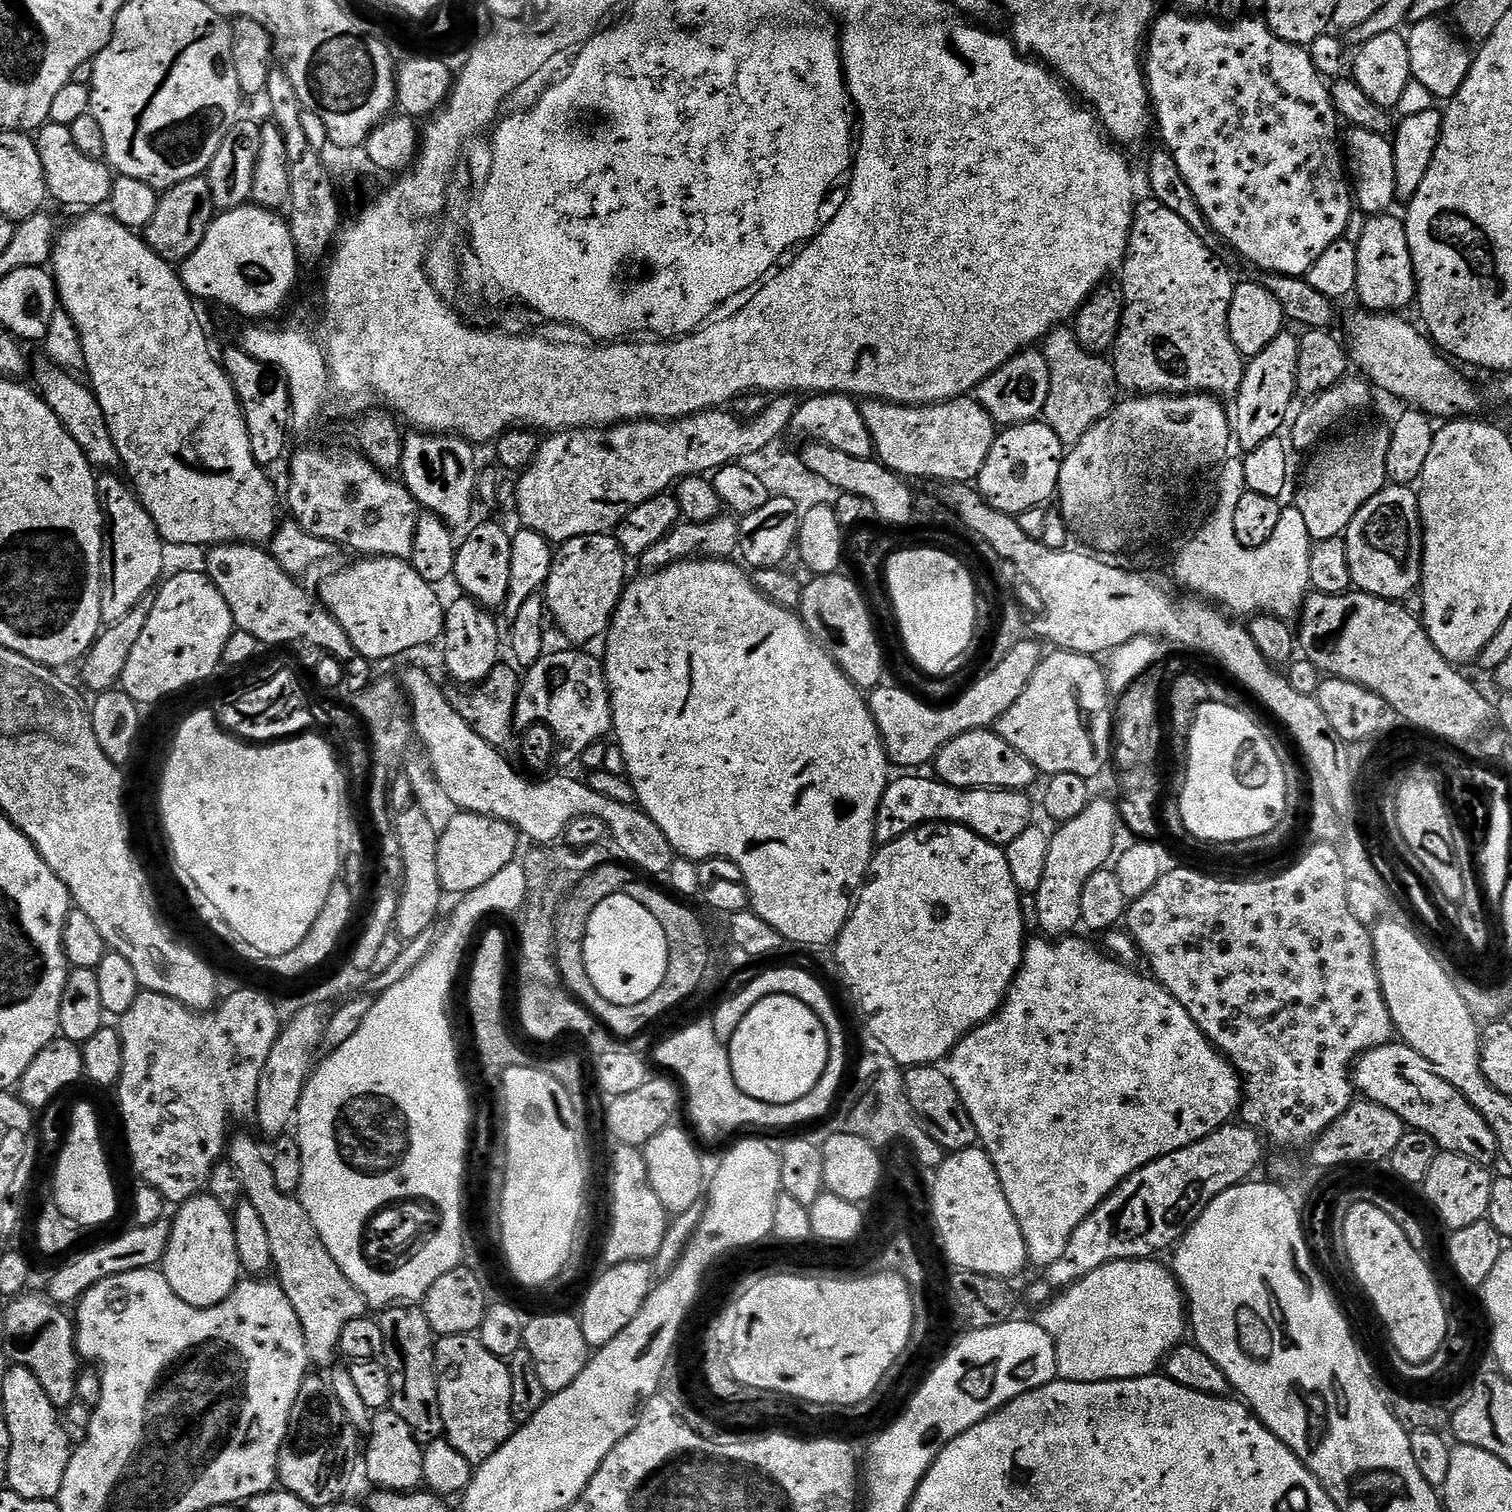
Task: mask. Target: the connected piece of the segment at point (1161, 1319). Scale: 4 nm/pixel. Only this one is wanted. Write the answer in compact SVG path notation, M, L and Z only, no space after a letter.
M1155 1259L1151 1260L1119 1260L1110 1262L1106 1266L1098 1266L1086 1278L1079 1280L1077 1284L1072 1284L1069 1288L1063 1289L1059 1294L1053 1295L1047 1304L1039 1309L1040 1317L1038 1323L1041 1328L1050 1334L1050 1338L1056 1343L1056 1375L1062 1380L1073 1380L1074 1382L1102 1382L1103 1380L1133 1380L1143 1376L1153 1375L1167 1360L1174 1349L1179 1348L1186 1336L1186 1301L1184 1292L1180 1288L1180 1283L1176 1281L1171 1267L1164 1268Z

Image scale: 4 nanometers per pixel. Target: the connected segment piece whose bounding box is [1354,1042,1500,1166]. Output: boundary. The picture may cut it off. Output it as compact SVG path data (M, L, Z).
M1393 1042L1364 1053L1354 1065L1354 1084L1363 1099L1374 1100L1377 1104L1386 1106L1388 1110L1394 1110L1394 1114L1398 1114L1398 1118L1402 1118L1409 1129L1430 1134L1437 1149L1457 1152L1485 1166L1492 1166L1492 1163L1498 1160L1500 1147L1494 1130L1490 1130L1486 1118L1482 1118L1482 1114L1478 1114L1478 1110L1470 1106L1468 1099L1454 1085L1446 1082L1446 1078L1440 1076L1430 1061L1422 1058L1422 1054L1418 1054L1410 1045Z

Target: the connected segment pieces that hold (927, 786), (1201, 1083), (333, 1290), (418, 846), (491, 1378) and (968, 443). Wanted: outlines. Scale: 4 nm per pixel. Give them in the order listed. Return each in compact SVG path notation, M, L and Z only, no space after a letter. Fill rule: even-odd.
M900 774L884 791L876 815L876 844L883 846L922 824L961 824L992 844L1006 846L1033 823L1032 804L1024 792L995 788L955 788L924 774Z
M1072 934L1067 938L1029 939L1024 946L1020 969L1016 971L1016 977L1000 1011L979 1028L962 1037L946 1061L946 1071L958 1090L958 1098L962 1098L974 1122L979 1143L987 1152L998 1174L998 1182L1002 1182L1006 1202L1010 1202L1010 1210L1014 1210L1014 1218L1018 1218L1018 1226L1022 1230L1022 1238L1028 1251L1028 1264L1037 1264L1037 1269L1040 1270L1048 1268L1054 1262L1058 1262L1058 1258L1062 1258L1066 1242L1070 1242L1074 1230L1078 1230L1084 1219L1123 1180L1130 1178L1130 1174L1174 1150L1180 1150L1201 1140L1206 1134L1220 1128L1225 1116L1220 1109L1220 1084L1216 1081L1216 1076L1228 1091L1228 1104L1232 1110L1239 1109L1242 1099L1241 1077L1204 1037L1194 1018L1186 1014L1186 1006L1182 1006L1182 1002L1175 1000L1161 984L1156 983L1155 979L1131 972L1128 969L1131 967L1127 963L1103 951L1100 953L1094 945L1087 944L1078 937L1079 935Z
M240 1132L231 1137L226 1149L227 1163L238 1170L242 1182L243 1199L249 1209L262 1218L266 1234L270 1238L270 1254L275 1279L282 1286L298 1322L302 1322L302 1334L306 1338L308 1359L313 1365L328 1368L338 1360L342 1330L346 1322L365 1315L370 1305L364 1295L342 1274L338 1262L330 1258L330 1250L318 1238L318 1230L310 1222L306 1210L295 1195L278 1190L274 1182L274 1170L271 1159L263 1148L248 1132Z
M400 774L392 783L389 792L389 809L394 815L395 832L401 846L402 858L405 860L405 870L402 879L404 893L399 893L396 905L395 935L407 942L418 938L420 934L433 927L436 915L440 912L440 899L446 896L438 882L438 833L430 826L426 814L413 804L411 782L409 778Z
M475 1335L445 1336L436 1345L438 1406L442 1410L444 1436L474 1466L479 1466L508 1441L514 1431L512 1418L512 1368L501 1357L490 1354Z
M960 396L957 400L943 400L941 404L919 406L889 404L887 400L868 398L860 404L860 413L872 436L872 446L880 463L905 478L925 476L928 480L944 480L943 482L975 481L986 462L986 454L990 454L990 446L994 446L998 435L996 421L992 420L988 411L975 398L968 396Z

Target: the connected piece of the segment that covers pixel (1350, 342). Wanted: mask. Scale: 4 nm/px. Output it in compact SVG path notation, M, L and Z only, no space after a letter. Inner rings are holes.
M1359 311L1348 320L1346 347L1351 363L1355 367L1357 364L1365 372L1361 373L1379 391L1381 388L1382 391L1405 400L1408 403L1405 405L1425 412L1427 416L1441 416L1441 421L1444 422L1457 414L1479 413L1476 412L1480 408L1479 390L1462 373L1456 372L1457 365L1445 359L1435 343L1419 327L1416 329L1410 321L1403 320L1403 315L1400 314Z

